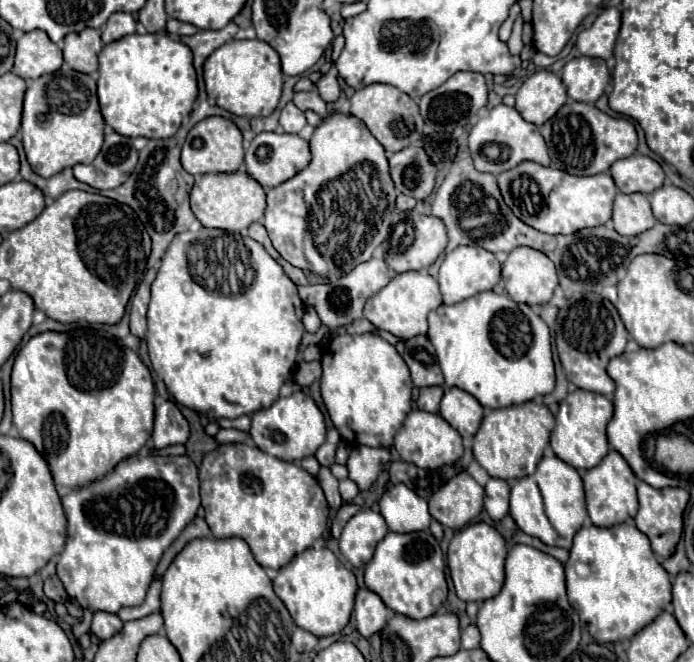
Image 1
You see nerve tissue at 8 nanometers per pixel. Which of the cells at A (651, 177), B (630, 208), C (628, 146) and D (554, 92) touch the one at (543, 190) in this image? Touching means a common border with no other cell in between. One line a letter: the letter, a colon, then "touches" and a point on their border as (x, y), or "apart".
A: touches (613, 180)
B: touches (612, 207)
C: touches (576, 174)
D: apart

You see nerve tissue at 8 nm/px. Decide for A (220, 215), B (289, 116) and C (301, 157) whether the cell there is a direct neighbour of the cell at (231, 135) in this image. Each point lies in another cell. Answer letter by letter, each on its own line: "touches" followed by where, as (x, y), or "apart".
A: touches (218, 172)
B: apart
C: touches (244, 157)

